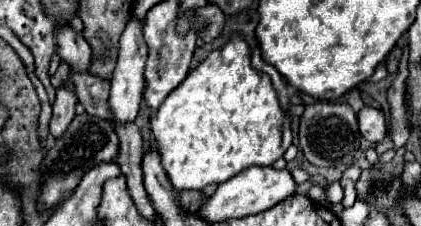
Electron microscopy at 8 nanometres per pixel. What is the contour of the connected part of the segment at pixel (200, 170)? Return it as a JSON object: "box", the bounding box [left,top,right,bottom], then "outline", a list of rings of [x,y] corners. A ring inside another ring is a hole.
{"box":[151,36,291,190],"outline":[[[233,36],[221,50],[213,50],[193,72],[189,72],[189,76],[183,80],[181,86],[177,86],[167,98],[165,102],[161,104],[161,108],[151,116],[151,132],[153,132],[153,138],[157,140],[159,144],[159,154],[161,154],[161,166],[171,182],[171,186],[175,190],[203,190],[207,184],[221,184],[225,180],[229,180],[231,176],[239,174],[241,170],[253,166],[253,164],[259,164],[259,166],[273,166],[283,154],[285,150],[291,146],[291,120],[287,114],[281,112],[281,106],[279,106],[279,98],[277,98],[277,92],[269,80],[267,74],[257,74],[253,68],[251,68],[251,52],[249,52],[249,46],[245,44],[243,38],[239,36]]]}

